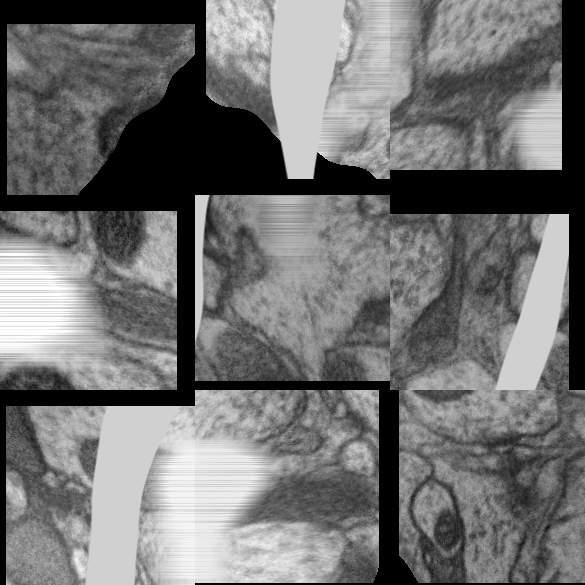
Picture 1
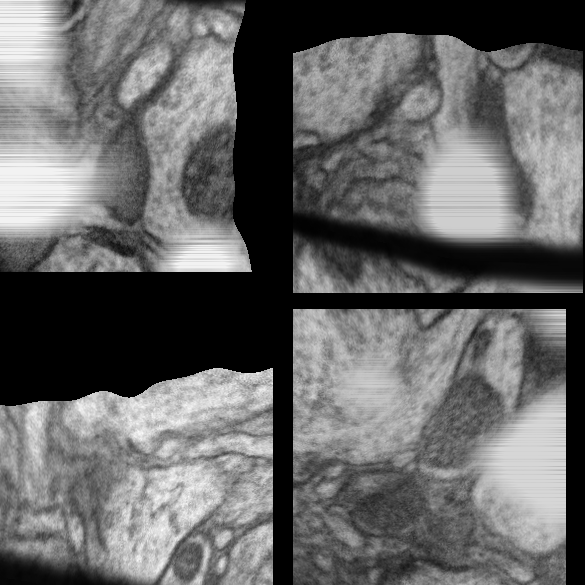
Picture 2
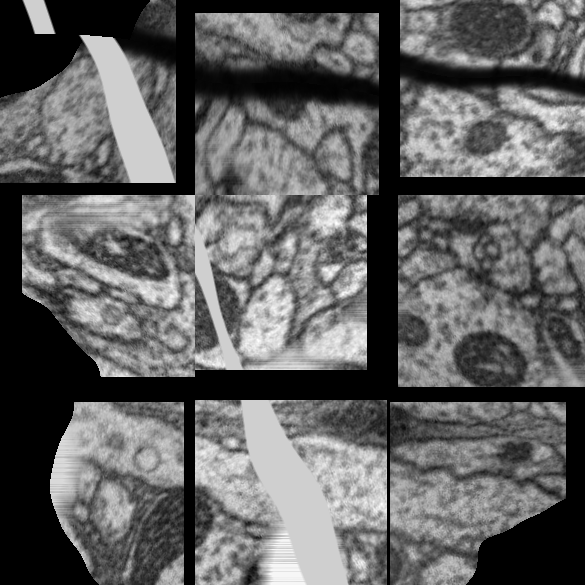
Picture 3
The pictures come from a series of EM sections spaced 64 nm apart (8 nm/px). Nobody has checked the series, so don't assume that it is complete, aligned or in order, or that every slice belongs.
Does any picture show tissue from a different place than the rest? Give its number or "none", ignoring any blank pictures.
3

